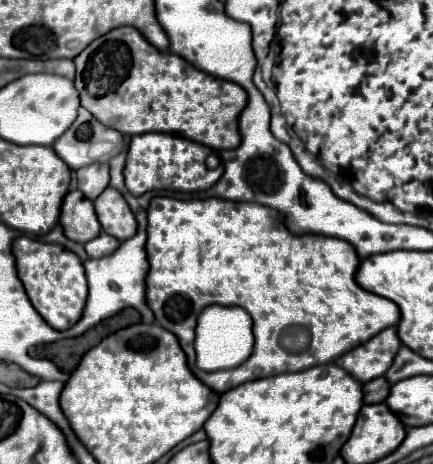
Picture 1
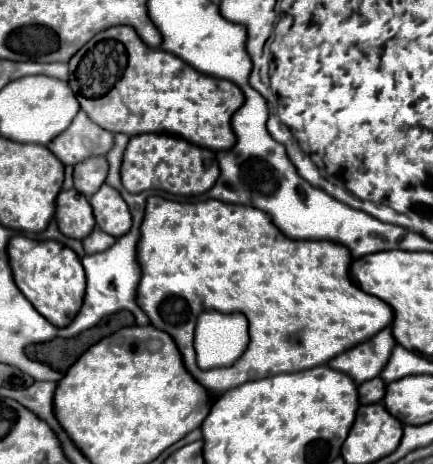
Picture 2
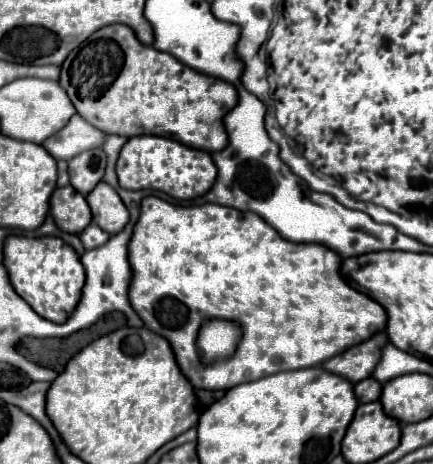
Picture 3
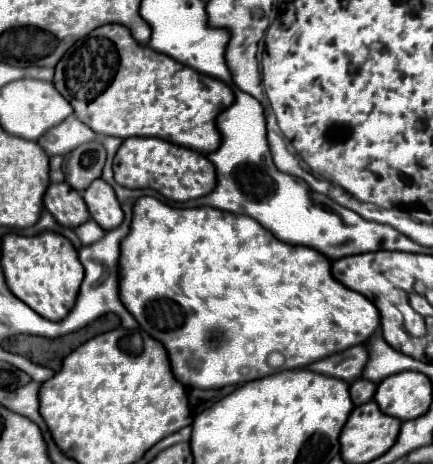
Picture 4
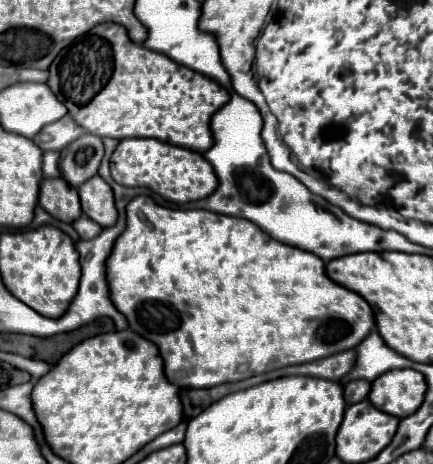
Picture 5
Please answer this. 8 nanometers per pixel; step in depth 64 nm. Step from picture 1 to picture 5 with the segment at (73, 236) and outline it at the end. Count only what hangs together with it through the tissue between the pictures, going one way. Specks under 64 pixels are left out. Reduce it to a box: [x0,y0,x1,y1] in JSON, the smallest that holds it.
[38,178,82,222]

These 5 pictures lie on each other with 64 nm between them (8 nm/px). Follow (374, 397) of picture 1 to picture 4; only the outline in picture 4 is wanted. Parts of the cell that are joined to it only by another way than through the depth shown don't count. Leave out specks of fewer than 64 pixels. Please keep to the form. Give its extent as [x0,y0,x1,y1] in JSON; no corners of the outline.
[350,378,376,406]

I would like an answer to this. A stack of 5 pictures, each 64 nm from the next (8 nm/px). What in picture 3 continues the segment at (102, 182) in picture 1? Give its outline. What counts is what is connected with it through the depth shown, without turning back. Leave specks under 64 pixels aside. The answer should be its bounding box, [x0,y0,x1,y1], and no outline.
[68,148,106,196]

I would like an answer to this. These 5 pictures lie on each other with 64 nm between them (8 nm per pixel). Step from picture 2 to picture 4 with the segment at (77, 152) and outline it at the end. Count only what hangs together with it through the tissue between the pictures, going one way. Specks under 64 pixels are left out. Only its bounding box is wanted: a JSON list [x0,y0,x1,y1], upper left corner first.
[38,116,96,156]

